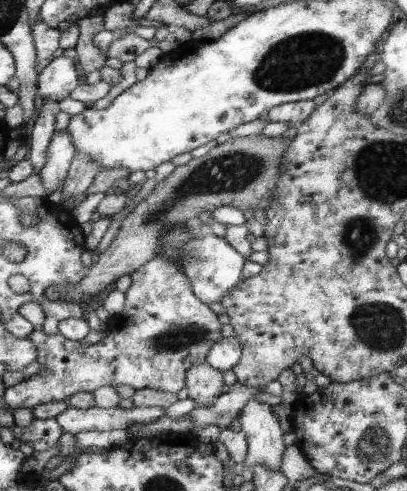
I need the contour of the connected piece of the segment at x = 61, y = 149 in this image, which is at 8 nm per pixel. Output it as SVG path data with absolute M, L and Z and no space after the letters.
M68 129L54 133L48 147L47 163L39 169L38 174L42 179L42 186L46 194L50 194L50 196L45 196L47 199L56 198L55 191L66 180L75 151Z

